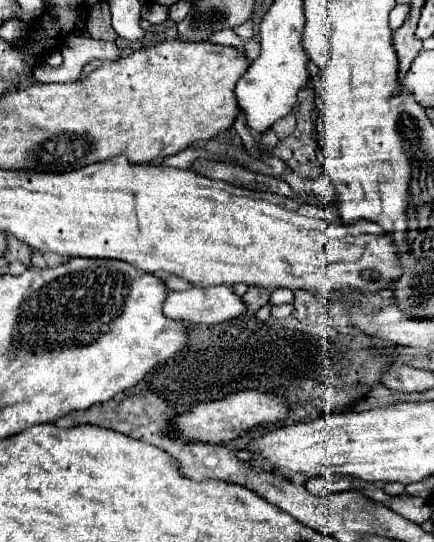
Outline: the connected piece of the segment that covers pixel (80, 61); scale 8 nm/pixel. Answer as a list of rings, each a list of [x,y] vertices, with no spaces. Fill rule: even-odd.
[[[73,31],[61,45],[63,65],[53,69],[47,63],[37,65],[33,71],[35,79],[41,83],[67,83],[77,81],[81,69],[93,59],[117,59],[121,49],[109,41],[93,41],[87,39],[83,33]]]

